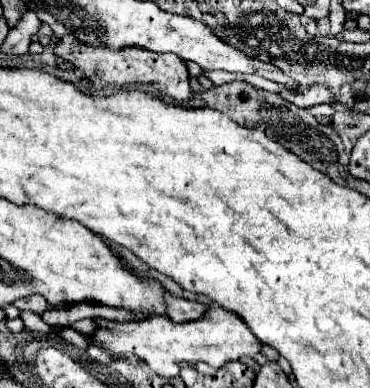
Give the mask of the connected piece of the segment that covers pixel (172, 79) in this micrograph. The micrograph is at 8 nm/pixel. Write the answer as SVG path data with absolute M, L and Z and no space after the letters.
M60 38L54 46L54 54L72 62L76 68L84 72L84 78L92 84L92 88L100 90L104 86L128 86L128 84L154 84L154 88L172 88L172 98L178 102L186 102L192 96L188 70L186 64L174 54L154 54L142 48L122 48L122 50L108 50L108 48L92 48L80 44L76 38Z

